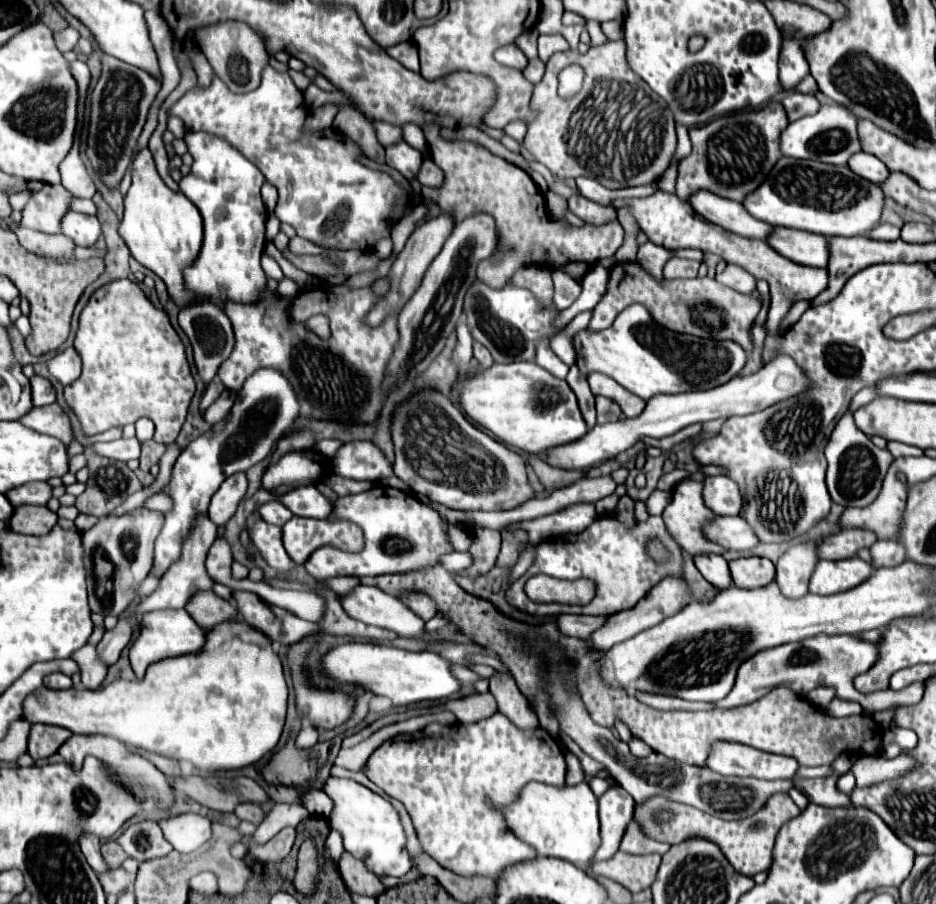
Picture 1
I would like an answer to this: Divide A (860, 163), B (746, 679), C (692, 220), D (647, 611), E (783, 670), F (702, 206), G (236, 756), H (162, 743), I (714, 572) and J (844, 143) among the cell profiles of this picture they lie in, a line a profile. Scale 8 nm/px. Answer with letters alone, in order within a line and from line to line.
A
B E
C
D
F
G H
I
J

